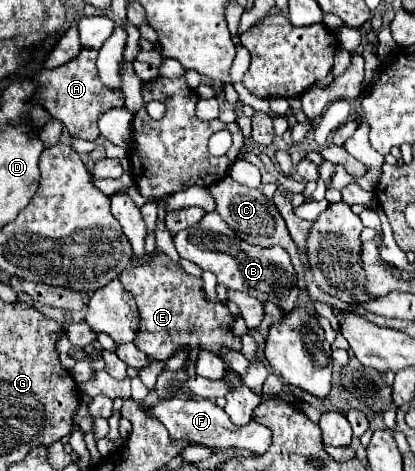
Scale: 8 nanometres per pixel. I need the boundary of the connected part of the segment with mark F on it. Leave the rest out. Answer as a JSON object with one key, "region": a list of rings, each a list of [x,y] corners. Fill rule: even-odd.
{"region":[[[174,396],[174,398],[168,398],[168,400],[162,400],[158,402],[152,410],[150,410],[150,416],[158,418],[170,432],[170,438],[176,438],[176,440],[188,440],[188,442],[194,442],[194,444],[202,444],[202,446],[210,446],[210,448],[228,448],[228,446],[238,446],[238,448],[250,448],[258,454],[264,454],[270,446],[270,440],[272,440],[272,434],[270,434],[270,428],[258,424],[258,422],[250,422],[242,428],[236,428],[230,418],[226,416],[226,412],[222,408],[218,408],[212,400],[190,400],[190,398],[180,398],[180,396]]]}

